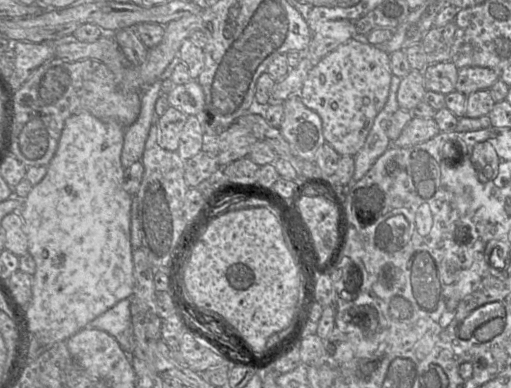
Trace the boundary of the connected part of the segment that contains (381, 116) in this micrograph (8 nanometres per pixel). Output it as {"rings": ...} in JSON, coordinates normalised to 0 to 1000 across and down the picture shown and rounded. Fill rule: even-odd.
{"rings":[[[767,193],[757,263],[732,307],[708,381],[693,402],[691,469],[703,466],[767,374],[757,351],[757,332],[765,299],[781,281],[777,235],[783,211],[783,198]]]}

